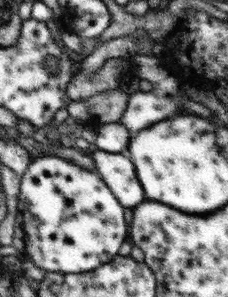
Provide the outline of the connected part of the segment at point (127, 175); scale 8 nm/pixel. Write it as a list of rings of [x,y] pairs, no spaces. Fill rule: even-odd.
[[[98,149],[91,150],[95,161],[95,171],[100,174],[102,181],[111,189],[116,199],[126,209],[133,209],[146,199],[140,181],[136,179],[132,161],[124,157],[126,154],[108,153]]]

